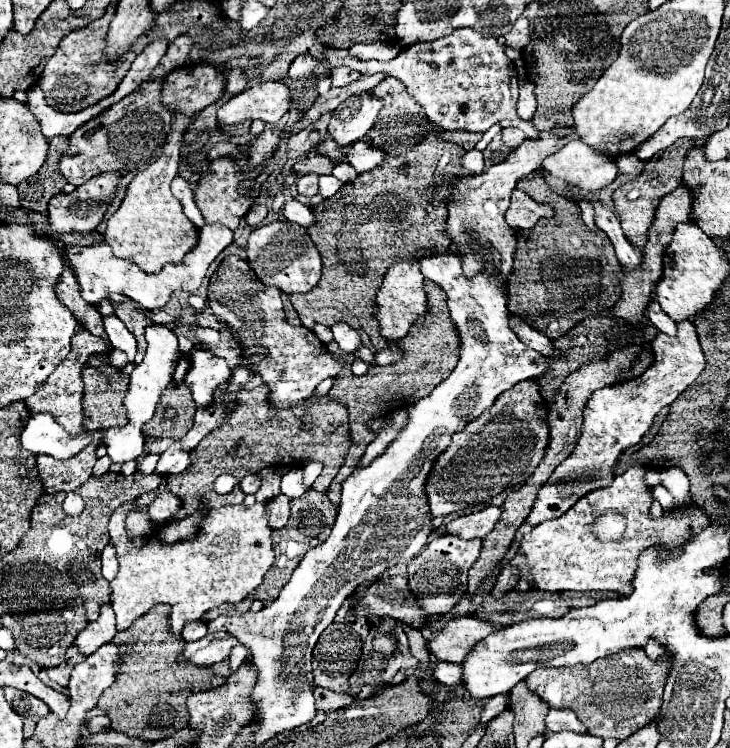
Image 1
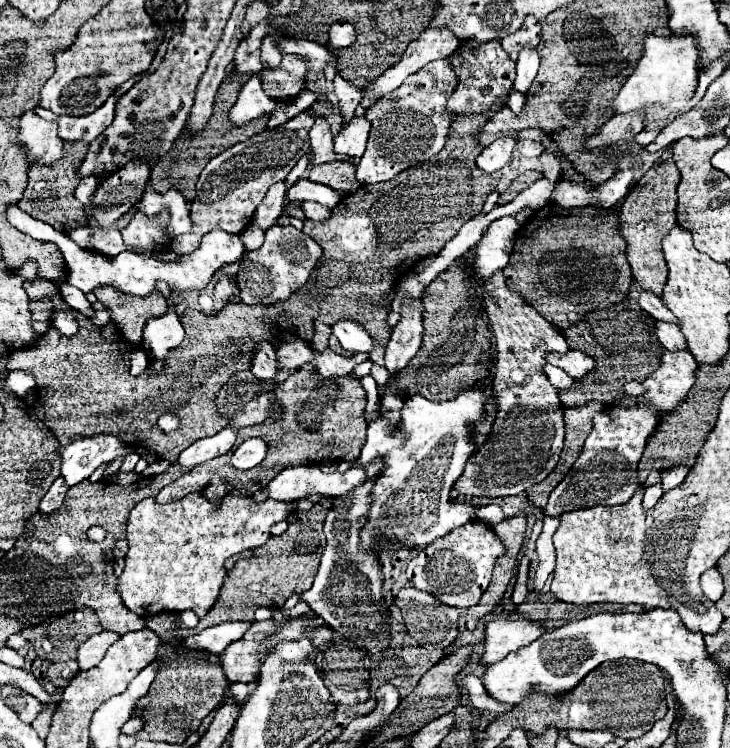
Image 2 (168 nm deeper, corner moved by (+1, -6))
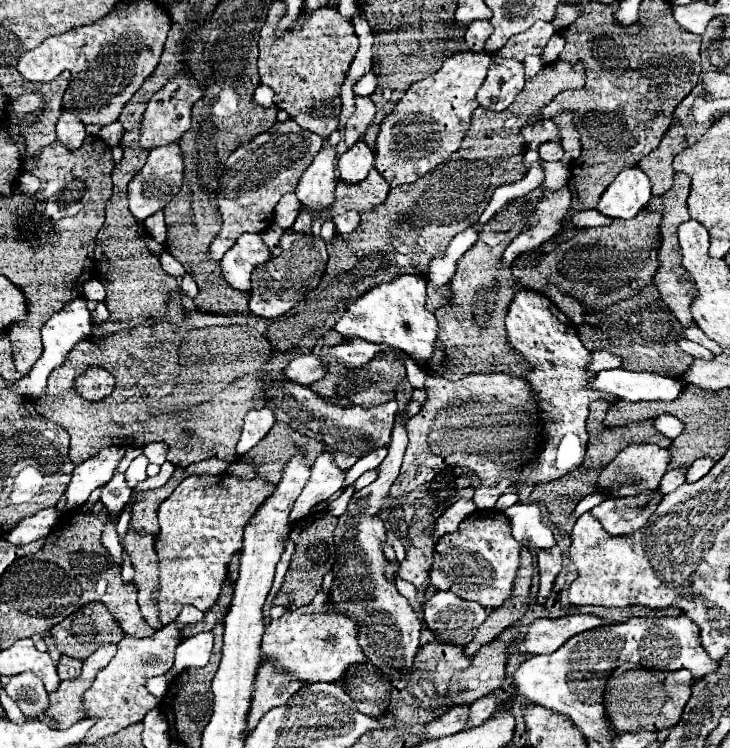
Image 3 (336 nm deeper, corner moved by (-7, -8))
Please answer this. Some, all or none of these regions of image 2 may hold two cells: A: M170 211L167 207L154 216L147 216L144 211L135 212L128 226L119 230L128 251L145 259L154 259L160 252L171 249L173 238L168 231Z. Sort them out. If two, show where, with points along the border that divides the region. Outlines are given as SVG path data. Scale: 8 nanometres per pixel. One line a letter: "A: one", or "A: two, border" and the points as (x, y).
A: one

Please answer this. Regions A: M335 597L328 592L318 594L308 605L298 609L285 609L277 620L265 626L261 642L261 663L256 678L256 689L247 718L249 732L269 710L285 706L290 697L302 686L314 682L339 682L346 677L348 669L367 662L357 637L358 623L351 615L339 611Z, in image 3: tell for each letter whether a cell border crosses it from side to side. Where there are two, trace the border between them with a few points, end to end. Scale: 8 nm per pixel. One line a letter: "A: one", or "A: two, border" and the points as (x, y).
A: two, border (264, 660), (271, 658), (280, 670), (289, 672), (295, 677), (303, 678), (308, 682)

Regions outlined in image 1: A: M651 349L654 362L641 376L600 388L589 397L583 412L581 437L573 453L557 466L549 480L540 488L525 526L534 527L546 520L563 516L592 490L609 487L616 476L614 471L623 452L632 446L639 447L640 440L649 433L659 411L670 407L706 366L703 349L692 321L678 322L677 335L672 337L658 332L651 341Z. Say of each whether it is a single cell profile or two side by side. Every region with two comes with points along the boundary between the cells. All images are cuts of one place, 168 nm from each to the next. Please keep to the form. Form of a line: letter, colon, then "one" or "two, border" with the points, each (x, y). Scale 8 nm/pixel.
A: one

